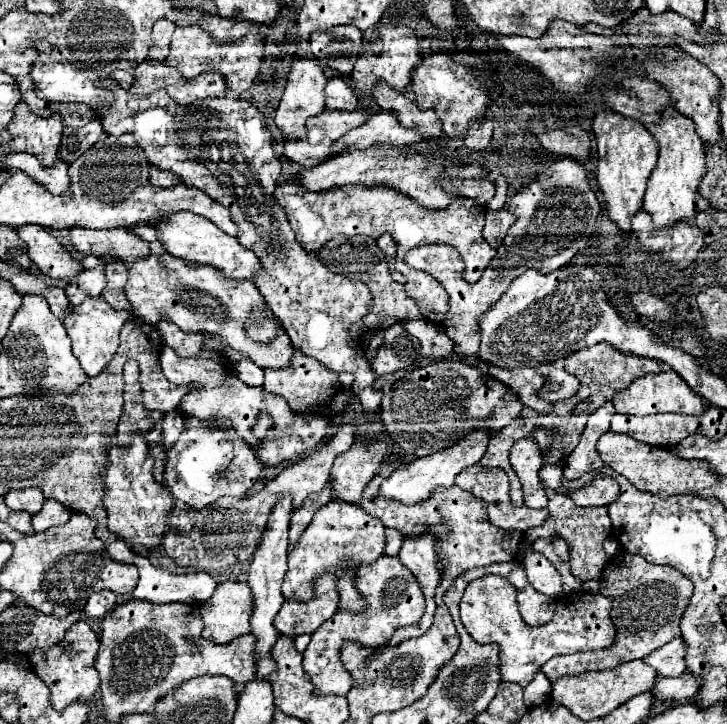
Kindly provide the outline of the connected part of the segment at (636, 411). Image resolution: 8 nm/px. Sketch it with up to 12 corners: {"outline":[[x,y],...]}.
{"outline":[[674,370],[616,392],[618,414],[700,416],[706,408]]}

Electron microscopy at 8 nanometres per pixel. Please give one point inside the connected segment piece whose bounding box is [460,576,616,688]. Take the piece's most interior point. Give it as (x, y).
(488, 609)

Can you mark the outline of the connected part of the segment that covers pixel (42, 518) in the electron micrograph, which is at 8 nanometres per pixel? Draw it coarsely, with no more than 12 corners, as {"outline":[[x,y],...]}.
{"outline":[[44,500],[32,516],[36,532],[70,520],[70,510],[58,500]]}

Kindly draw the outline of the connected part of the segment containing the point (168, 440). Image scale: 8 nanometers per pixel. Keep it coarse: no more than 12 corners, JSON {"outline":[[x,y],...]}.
{"outline":[[164,414],[164,448],[178,440],[182,432],[182,414]]}

